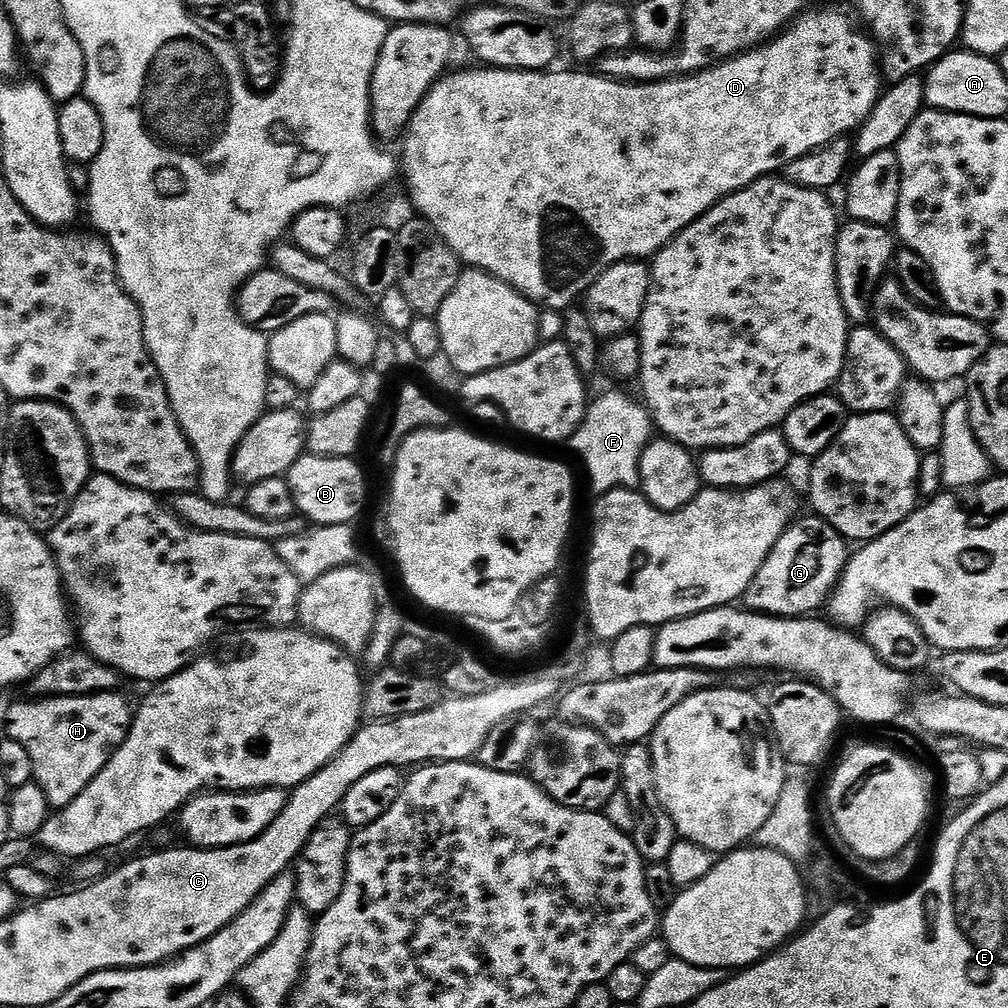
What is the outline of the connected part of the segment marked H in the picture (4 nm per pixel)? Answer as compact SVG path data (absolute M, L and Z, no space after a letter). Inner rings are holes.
M119 691L93 692L90 696L54 696L51 698L33 699L33 704L12 704L4 712L4 733L7 739L18 742L26 748L33 763L32 779L42 786L42 794L46 794L49 809L63 810L98 778L98 774L106 766L106 762L122 746L132 729L134 715L133 705L128 705L120 697Z

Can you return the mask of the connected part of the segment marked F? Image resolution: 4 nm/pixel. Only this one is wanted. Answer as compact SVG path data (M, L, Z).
M608 392L591 401L584 421L574 433L570 447L584 459L588 480L596 494L612 492L615 488L640 487L640 459L642 450L654 438L654 425L647 407L639 399L624 392Z

